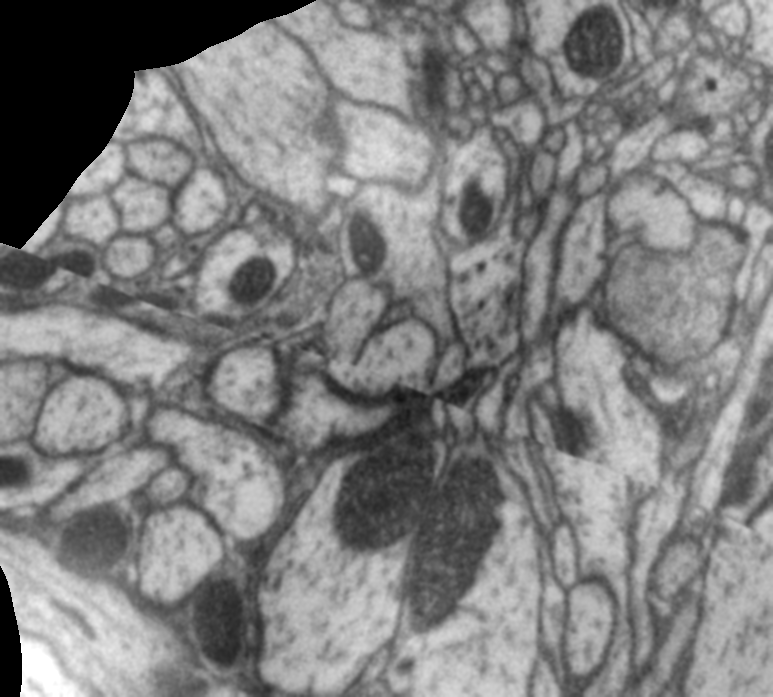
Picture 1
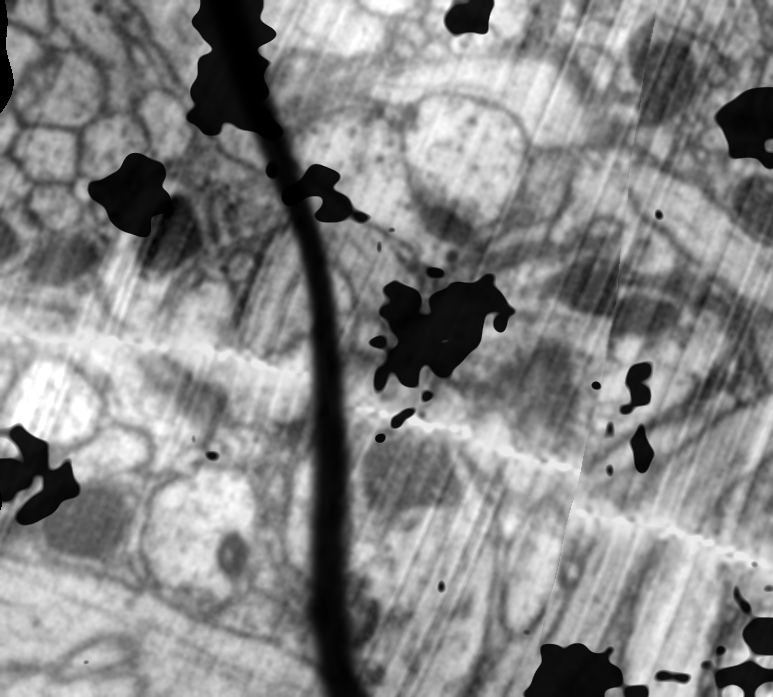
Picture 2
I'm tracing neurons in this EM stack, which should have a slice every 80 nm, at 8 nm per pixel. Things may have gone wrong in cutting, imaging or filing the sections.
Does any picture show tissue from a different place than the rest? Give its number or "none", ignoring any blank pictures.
none

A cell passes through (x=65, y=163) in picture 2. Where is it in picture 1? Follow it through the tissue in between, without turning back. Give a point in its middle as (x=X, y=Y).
(x=144, y=206)

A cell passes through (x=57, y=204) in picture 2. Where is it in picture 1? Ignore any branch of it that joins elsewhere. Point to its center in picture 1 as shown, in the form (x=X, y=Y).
(x=129, y=255)

